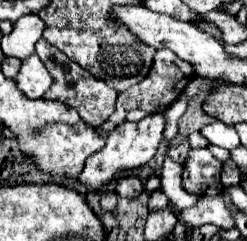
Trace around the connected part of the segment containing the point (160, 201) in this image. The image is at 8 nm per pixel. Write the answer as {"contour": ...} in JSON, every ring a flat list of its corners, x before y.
{"contour":[[156,190,148,200,148,210,150,212,160,212,164,208,168,208,168,198,160,190]]}

